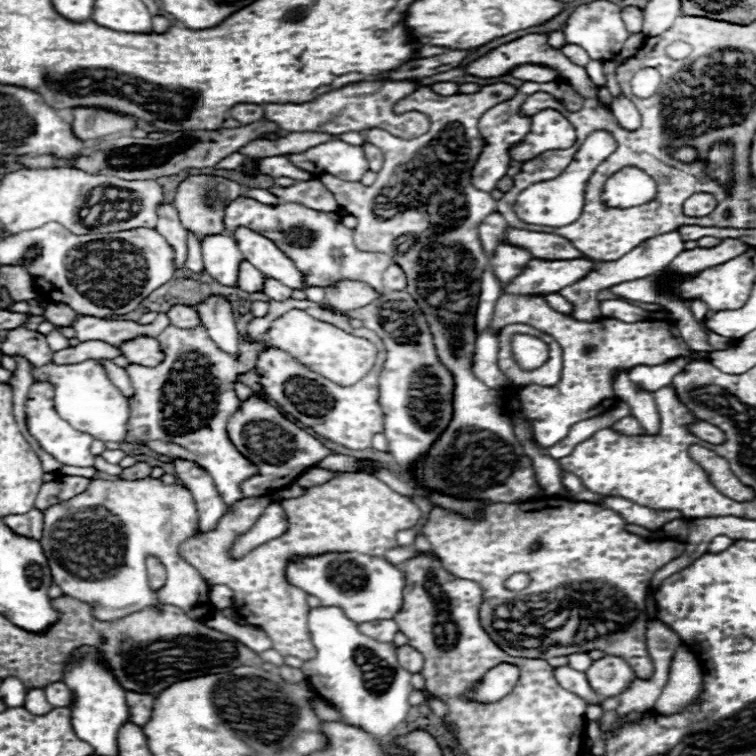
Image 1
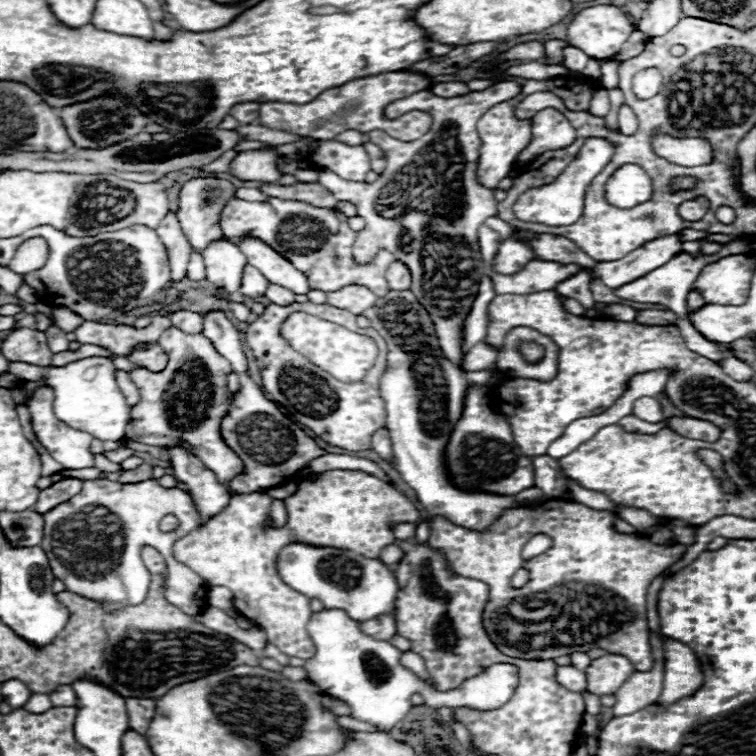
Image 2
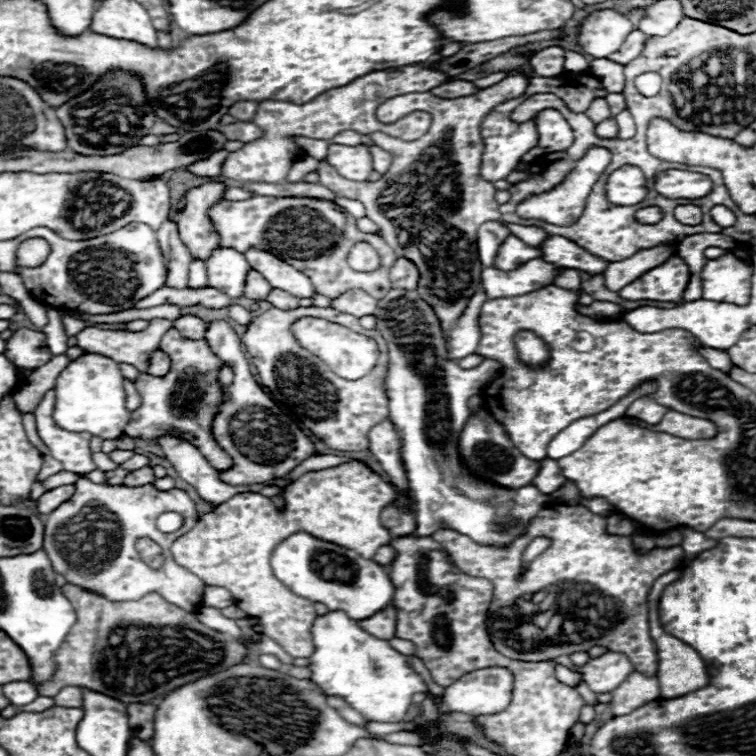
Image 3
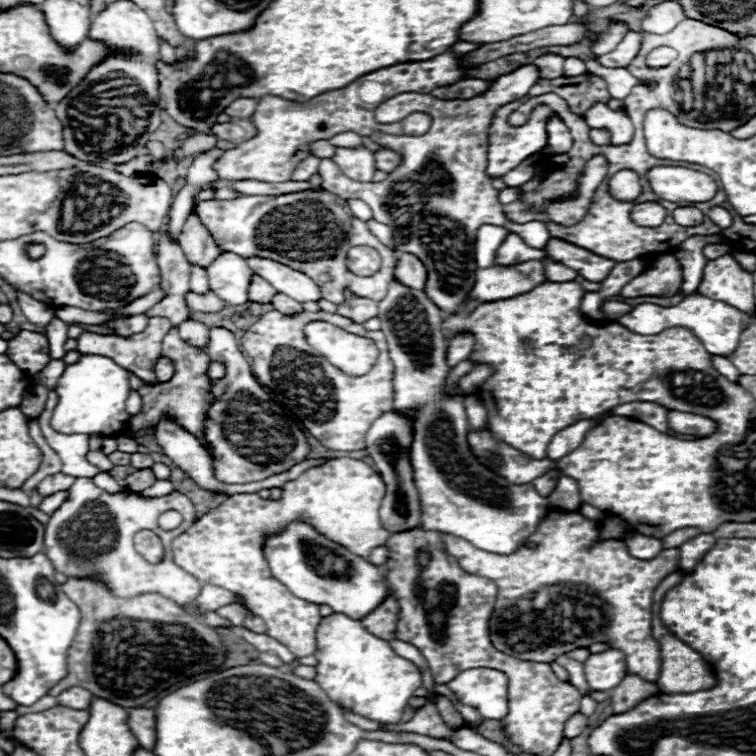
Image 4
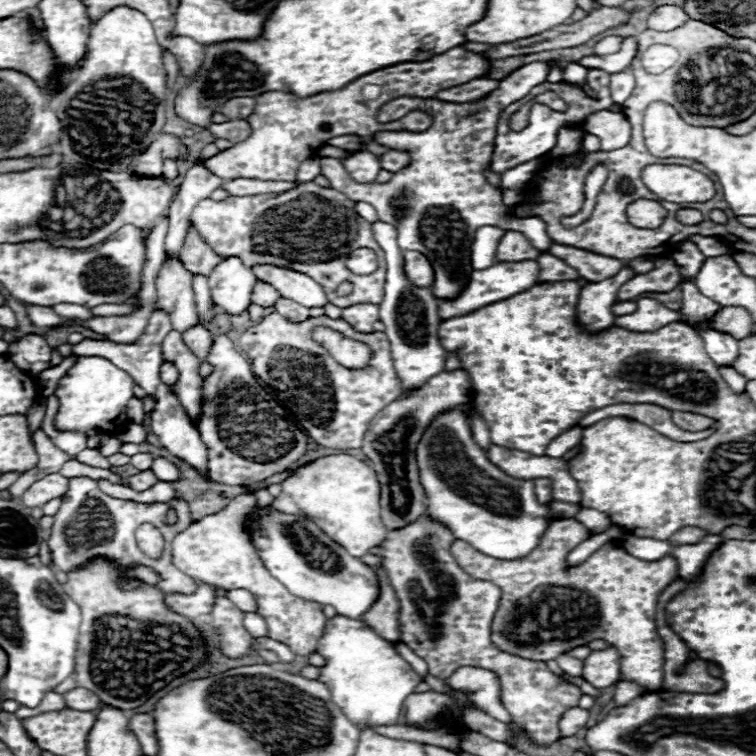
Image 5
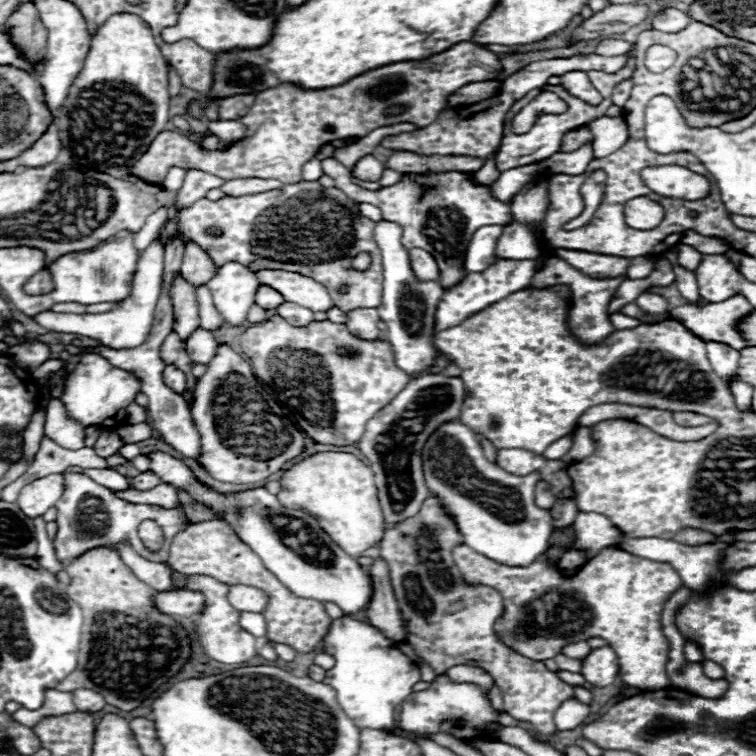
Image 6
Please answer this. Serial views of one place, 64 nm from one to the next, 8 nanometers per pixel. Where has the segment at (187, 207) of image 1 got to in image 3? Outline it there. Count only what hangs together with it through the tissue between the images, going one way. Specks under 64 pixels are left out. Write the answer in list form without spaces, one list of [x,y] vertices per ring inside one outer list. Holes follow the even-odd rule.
[[[208,182],[186,192],[186,206],[178,214],[178,232],[180,240],[188,248],[194,260],[206,262],[214,248],[220,244],[220,236],[214,232],[206,210],[218,202],[224,194],[224,184]]]

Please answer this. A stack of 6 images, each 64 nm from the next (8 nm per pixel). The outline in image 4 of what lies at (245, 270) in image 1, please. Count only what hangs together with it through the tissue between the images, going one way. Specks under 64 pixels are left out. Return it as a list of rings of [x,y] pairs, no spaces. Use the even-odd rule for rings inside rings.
[[[252,276],[252,286],[248,290],[248,300],[250,302],[258,302],[258,304],[270,304],[272,298],[274,298],[276,290],[266,282],[266,280],[260,280],[260,276]]]

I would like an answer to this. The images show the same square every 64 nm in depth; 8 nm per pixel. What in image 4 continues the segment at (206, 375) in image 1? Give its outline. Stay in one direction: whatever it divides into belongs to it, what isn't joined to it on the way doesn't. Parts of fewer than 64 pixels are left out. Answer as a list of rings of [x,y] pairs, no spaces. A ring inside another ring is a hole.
[[[172,328],[172,332],[168,332],[168,336],[164,336],[162,340],[162,356],[170,358],[176,370],[176,376],[172,376],[172,380],[168,384],[156,384],[156,386],[142,386],[140,388],[140,396],[142,396],[142,412],[140,416],[130,418],[130,430],[138,432],[142,428],[152,428],[160,416],[164,412],[174,414],[174,418],[194,436],[198,436],[202,440],[202,444],[208,448],[208,442],[204,440],[204,420],[208,416],[208,408],[212,404],[212,394],[210,394],[210,380],[206,378],[206,368],[210,364],[210,358],[204,350],[198,350],[190,344],[186,344],[178,330]]]

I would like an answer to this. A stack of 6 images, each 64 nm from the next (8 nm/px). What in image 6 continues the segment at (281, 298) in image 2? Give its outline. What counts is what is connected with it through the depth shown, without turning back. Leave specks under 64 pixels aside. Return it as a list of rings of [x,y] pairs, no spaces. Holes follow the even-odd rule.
[[[292,302],[280,304],[280,308],[276,310],[288,324],[292,326],[306,326],[310,322],[314,322],[314,312],[308,312],[308,308],[300,308]]]

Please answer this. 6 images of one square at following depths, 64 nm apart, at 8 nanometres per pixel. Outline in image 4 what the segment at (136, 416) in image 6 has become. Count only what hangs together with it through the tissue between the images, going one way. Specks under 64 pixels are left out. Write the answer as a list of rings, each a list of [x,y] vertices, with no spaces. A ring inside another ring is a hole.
[[[132,390],[130,396],[128,396],[128,400],[126,400],[126,412],[130,416],[136,416],[136,414],[140,414],[140,410],[142,410],[142,398],[140,398],[138,392]]]

